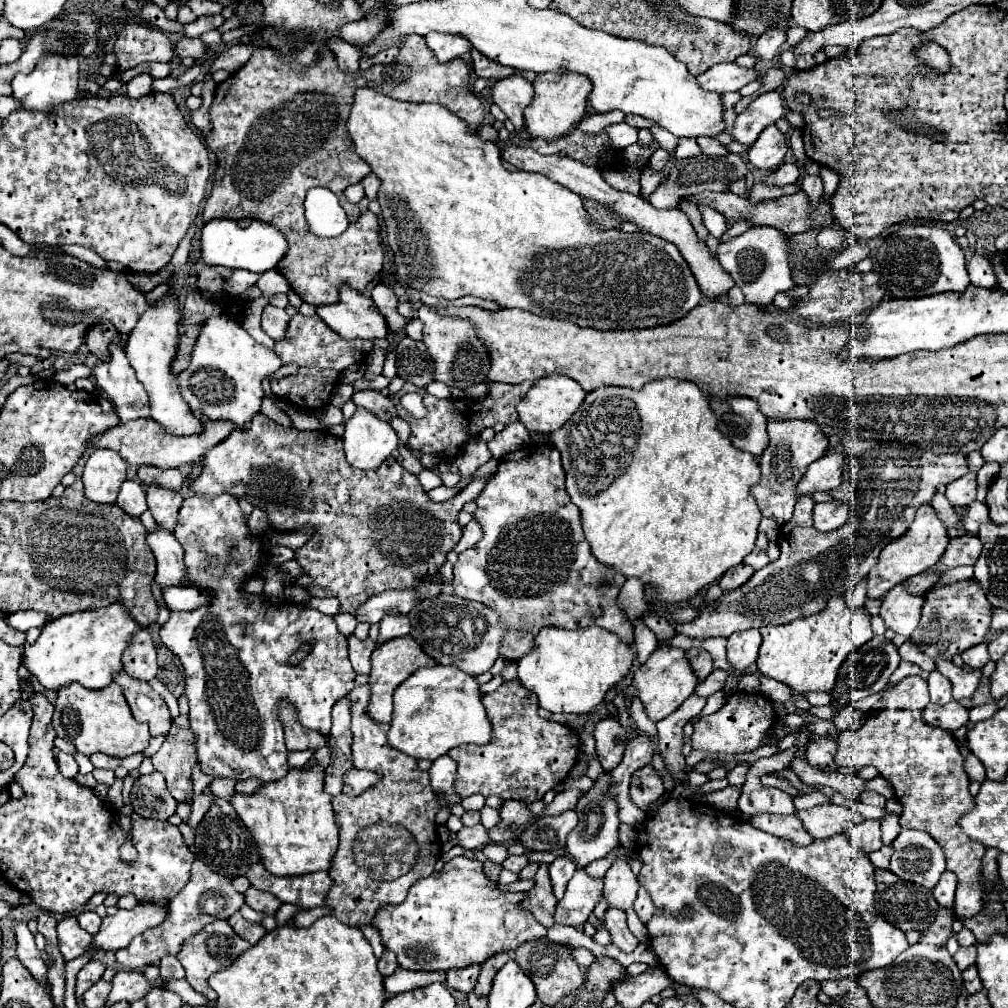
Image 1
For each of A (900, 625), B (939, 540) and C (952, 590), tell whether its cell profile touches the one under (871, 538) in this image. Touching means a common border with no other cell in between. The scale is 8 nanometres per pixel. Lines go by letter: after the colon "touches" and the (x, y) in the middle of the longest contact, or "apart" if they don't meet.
A: apart
B: touches (901, 534)
C: apart

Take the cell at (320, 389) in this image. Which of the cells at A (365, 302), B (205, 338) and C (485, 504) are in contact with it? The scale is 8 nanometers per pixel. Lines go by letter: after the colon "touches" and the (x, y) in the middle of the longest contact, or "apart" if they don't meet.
A: touches (338, 333)
B: touches (279, 357)
C: apart

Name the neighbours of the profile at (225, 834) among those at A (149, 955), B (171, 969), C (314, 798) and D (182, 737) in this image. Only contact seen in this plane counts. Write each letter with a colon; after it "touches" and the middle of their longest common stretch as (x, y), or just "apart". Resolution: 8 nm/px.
A: touches (213, 870)
B: apart
C: touches (248, 830)
D: apart

